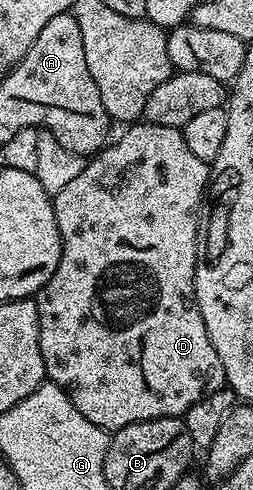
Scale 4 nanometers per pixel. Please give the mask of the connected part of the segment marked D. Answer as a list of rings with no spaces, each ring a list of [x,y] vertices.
[[[142,120],[137,124],[127,125],[123,130],[126,131],[124,131],[115,142],[113,139],[113,141],[103,146],[97,154],[93,155],[93,157],[87,161],[86,167],[80,172],[80,176],[74,177],[65,188],[60,188],[60,192],[53,195],[56,224],[60,228],[60,236],[62,237],[62,255],[60,256],[60,264],[56,264],[56,272],[52,272],[52,276],[42,285],[42,289],[39,290],[36,295],[38,304],[38,327],[40,328],[40,356],[44,356],[44,368],[46,369],[47,379],[56,383],[60,389],[70,397],[72,404],[76,404],[76,408],[80,408],[80,416],[88,416],[88,420],[92,420],[92,424],[96,424],[100,429],[107,432],[119,430],[128,424],[136,424],[140,420],[176,418],[185,415],[186,410],[192,408],[192,404],[199,402],[203,394],[207,393],[208,385],[206,386],[206,381],[209,380],[210,373],[216,370],[218,366],[216,348],[212,348],[212,340],[208,340],[208,328],[204,328],[204,320],[200,316],[198,301],[194,299],[194,266],[198,262],[200,253],[200,215],[204,210],[204,195],[208,190],[210,166],[207,165],[207,163],[201,162],[199,158],[188,149],[188,144],[184,144],[184,136],[179,127],[161,126],[160,124],[152,124],[151,122]]]

